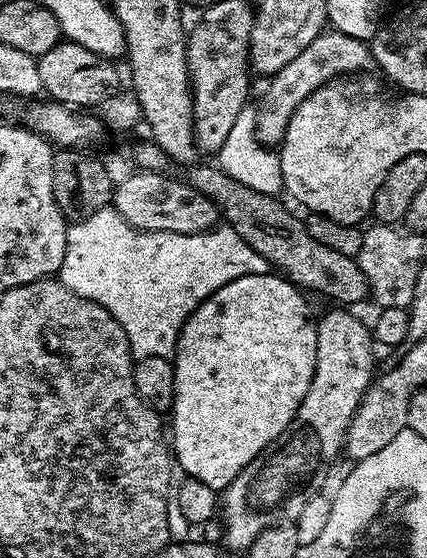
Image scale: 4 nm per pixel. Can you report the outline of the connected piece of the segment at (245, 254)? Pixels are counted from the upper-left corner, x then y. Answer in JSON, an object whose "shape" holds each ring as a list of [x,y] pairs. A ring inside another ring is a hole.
{"shape":[[[108,205],[68,226],[65,261],[57,278],[60,283],[73,289],[73,293],[101,305],[117,320],[121,329],[125,329],[125,337],[135,359],[171,359],[187,318],[214,291],[237,277],[268,274],[270,269],[270,264],[228,225],[219,225],[212,230],[192,235],[168,231],[139,231],[136,227],[130,227],[114,206]]]}

